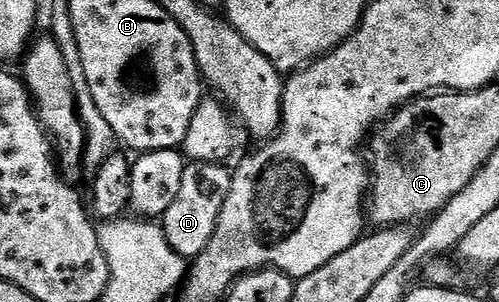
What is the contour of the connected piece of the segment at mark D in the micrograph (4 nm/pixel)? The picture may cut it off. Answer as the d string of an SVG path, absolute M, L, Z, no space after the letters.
M189 161L185 165L178 196L174 196L174 204L166 208L162 219L166 240L170 248L178 252L178 256L194 260L199 254L206 252L218 228L218 216L222 216L222 204L226 204L226 196L230 196L233 171L227 170L228 168L219 162Z

